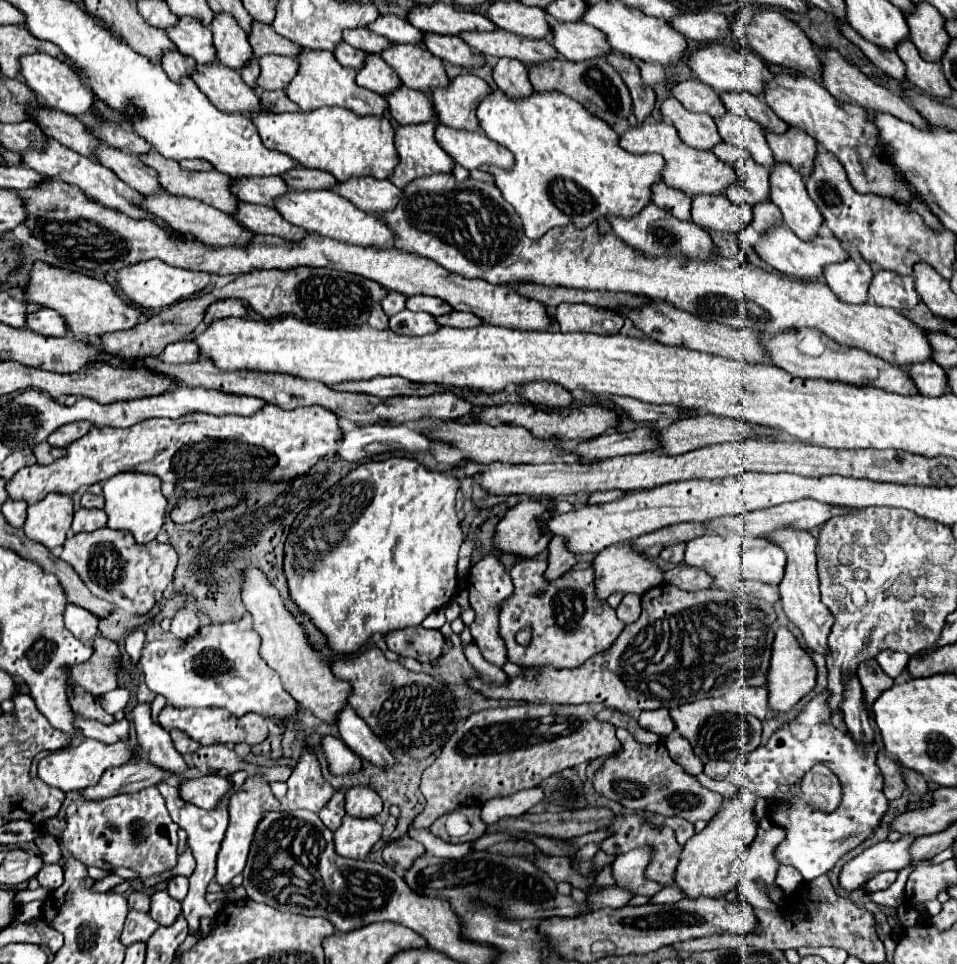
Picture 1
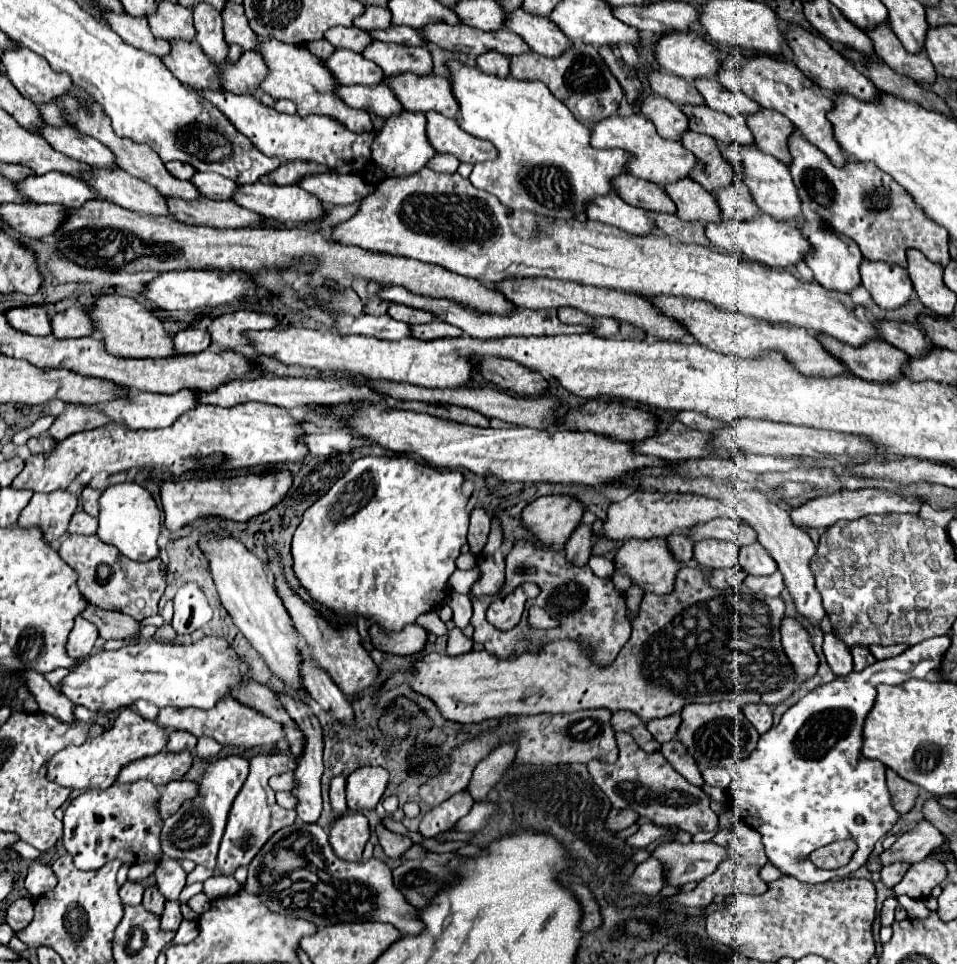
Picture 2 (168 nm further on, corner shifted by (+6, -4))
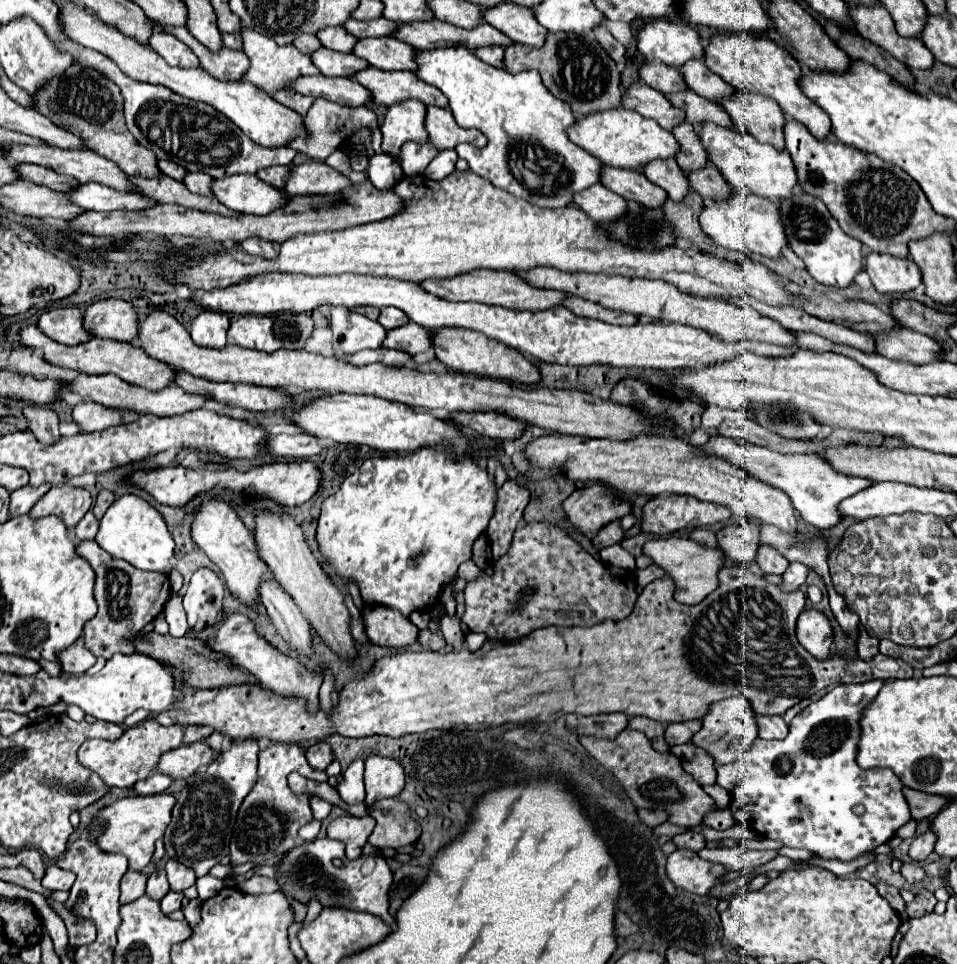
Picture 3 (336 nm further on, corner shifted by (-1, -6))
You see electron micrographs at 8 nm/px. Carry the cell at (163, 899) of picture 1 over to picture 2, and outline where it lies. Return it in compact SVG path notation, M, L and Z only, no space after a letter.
M151 886L151 888L145 890L143 906L145 906L145 910L149 910L151 914L161 916L161 914L163 914L163 908L165 908L165 898L159 894L159 890L157 890L155 886Z

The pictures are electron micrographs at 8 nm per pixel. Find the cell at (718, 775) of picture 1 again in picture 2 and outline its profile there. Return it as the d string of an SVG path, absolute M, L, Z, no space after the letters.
M707 768L701 774L709 786L719 786L723 790L727 790L731 786L731 774L725 768Z

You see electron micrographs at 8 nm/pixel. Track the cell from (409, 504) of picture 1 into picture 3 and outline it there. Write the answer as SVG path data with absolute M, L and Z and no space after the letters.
M420 448L416 452L410 452L406 456L378 456L378 458L368 458L344 484L340 486L340 492L332 494L324 504L322 504L322 516L318 520L318 544L320 552L330 560L332 568L336 570L338 576L344 580L354 580L360 586L364 602L376 602L384 604L388 608L400 610L404 616L410 616L414 610L428 610L432 604L438 600L442 594L444 586L450 582L450 578L458 572L458 566L472 556L472 542L488 528L488 522L494 514L496 508L496 484L494 478L490 478L488 470L482 468L472 456L454 456L446 450L440 448Z

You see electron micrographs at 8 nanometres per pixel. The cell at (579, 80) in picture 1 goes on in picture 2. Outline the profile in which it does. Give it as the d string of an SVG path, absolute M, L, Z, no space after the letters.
M575 44L573 50L567 50L565 54L561 54L561 58L545 58L541 54L535 54L535 52L513 56L511 58L511 76L517 78L517 80L537 80L537 82L543 82L575 114L575 118L577 118L575 104L585 94L597 96L597 100L599 100L599 104L603 108L601 120L617 114L619 102L623 98L623 90L621 90L619 82L609 72L605 62L597 54L597 48L593 48L593 46L577 46Z

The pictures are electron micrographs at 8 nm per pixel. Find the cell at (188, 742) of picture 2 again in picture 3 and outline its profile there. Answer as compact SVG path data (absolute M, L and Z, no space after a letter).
M186 726L184 734L184 744L194 744L200 740L206 740L214 730L210 726Z

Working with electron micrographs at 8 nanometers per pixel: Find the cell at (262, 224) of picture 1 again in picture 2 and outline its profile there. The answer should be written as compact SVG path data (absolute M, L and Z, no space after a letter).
M169 198L169 212L179 222L193 226L207 226L207 228L253 228L263 222L259 214L245 210L233 200L219 202L219 200L199 198L197 202L185 202Z

